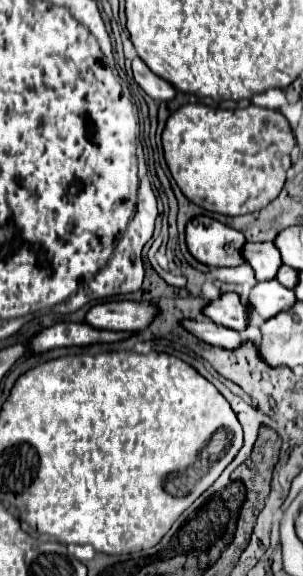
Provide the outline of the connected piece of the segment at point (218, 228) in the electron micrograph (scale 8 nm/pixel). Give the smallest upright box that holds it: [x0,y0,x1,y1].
[187,217,245,267]

